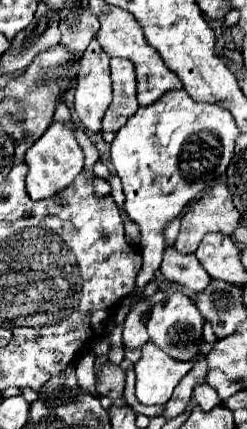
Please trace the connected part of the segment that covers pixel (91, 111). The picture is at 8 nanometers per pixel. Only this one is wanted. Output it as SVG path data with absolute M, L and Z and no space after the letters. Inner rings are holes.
M93 39L83 59L79 61L81 73L75 87L75 111L81 123L91 133L101 133L101 121L111 105L111 77L109 77L109 55Z

